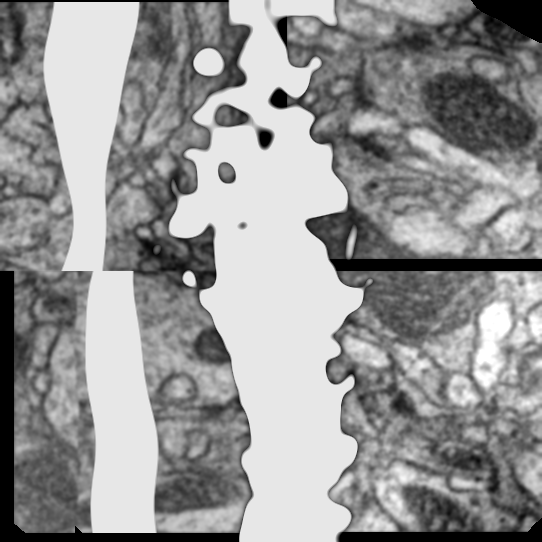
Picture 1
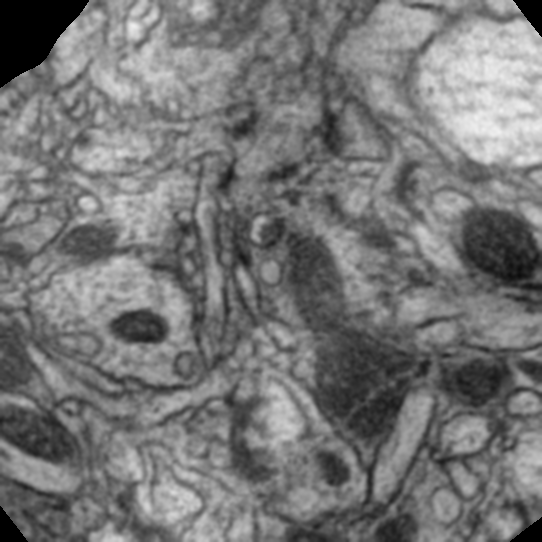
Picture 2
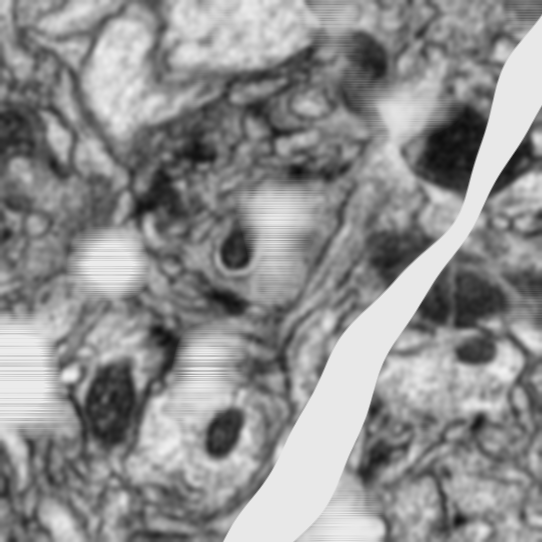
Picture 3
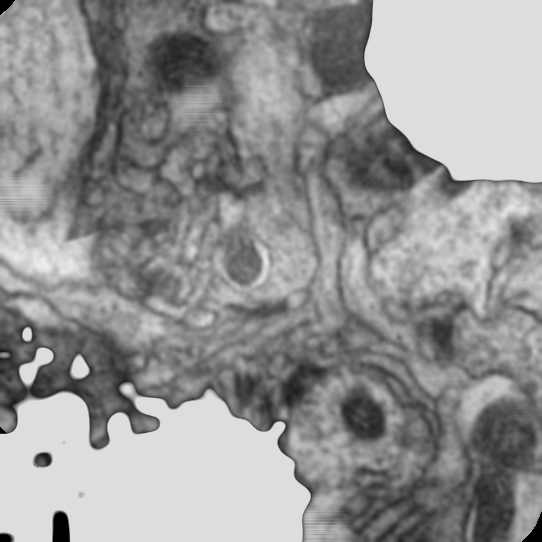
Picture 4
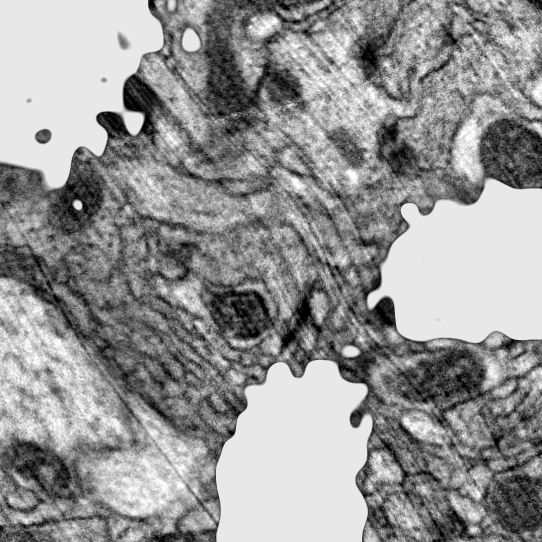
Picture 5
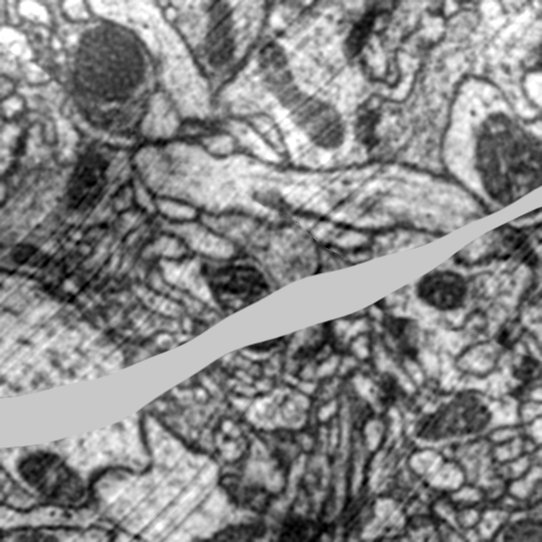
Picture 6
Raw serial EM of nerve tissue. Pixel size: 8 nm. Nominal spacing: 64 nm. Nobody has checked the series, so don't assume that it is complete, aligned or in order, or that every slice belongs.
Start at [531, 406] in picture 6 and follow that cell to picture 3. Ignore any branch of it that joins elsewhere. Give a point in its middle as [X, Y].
[101, 472]

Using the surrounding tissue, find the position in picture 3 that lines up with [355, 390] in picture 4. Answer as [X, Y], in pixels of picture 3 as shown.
[235, 413]

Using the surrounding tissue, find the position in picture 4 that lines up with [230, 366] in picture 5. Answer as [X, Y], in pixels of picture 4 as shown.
[191, 264]

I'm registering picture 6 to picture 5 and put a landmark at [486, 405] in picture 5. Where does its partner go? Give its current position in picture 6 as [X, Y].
[494, 448]

